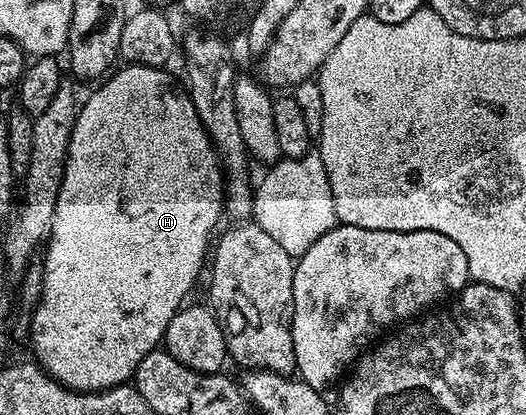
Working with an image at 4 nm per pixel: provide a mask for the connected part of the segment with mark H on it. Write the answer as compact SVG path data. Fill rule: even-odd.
M139 63L122 65L122 68L120 67L121 66L119 66L117 70L105 80L105 82L98 85L103 85L103 87L96 88L95 91L87 97L86 104L83 102L81 106L77 108L75 128L72 129L70 148L67 151L66 172L63 174L63 181L60 185L59 197L56 201L55 215L52 217L48 242L44 247L44 249L46 248L46 264L41 264L40 267L42 273L42 293L36 306L33 308L33 311L35 310L34 324L30 327L30 335L34 338L34 351L38 354L36 359L42 370L48 372L57 383L63 383L65 387L70 387L73 391L103 391L109 387L121 387L129 384L131 380L133 380L134 371L140 365L140 361L144 361L144 357L148 357L148 353L159 350L160 344L166 338L168 321L172 321L174 314L176 314L176 312L187 302L186 294L193 289L194 282L197 281L198 274L202 271L202 266L204 266L205 263L207 266L208 252L212 247L212 236L219 230L218 222L220 222L221 219L224 219L224 168L222 166L222 161L218 158L218 151L214 148L214 142L208 137L208 133L204 129L204 125L196 113L196 105L192 105L190 96L184 90L183 84L179 82L179 80L178 84L177 81L169 75L169 70L161 67L145 67Z

